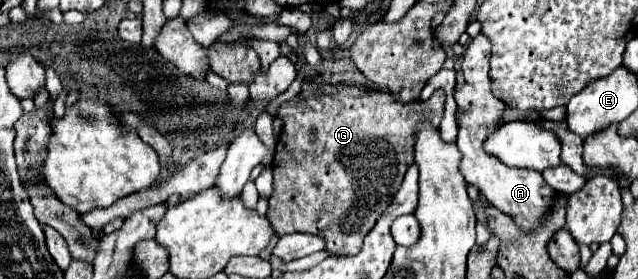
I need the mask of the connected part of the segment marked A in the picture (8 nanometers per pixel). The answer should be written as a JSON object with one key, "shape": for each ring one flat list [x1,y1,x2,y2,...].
{"shape":[[484,35,474,37,468,43,466,53,462,57,462,71,464,71,466,83,460,91,454,93,458,111,460,111,458,137,456,137,458,151,462,153,460,171,462,171,462,177,470,185,474,185,488,199,490,205,512,215,520,223,520,227,534,229,534,227,538,227,538,223,542,221,546,211,550,209,556,191,548,187,548,183,542,179,542,175,538,171,508,167,500,159,496,159,496,155,488,155,484,151,484,141,498,125,502,125,502,117,506,111,506,105,492,95,490,77,488,77,488,71,490,71,488,59,490,59,490,41]]}

